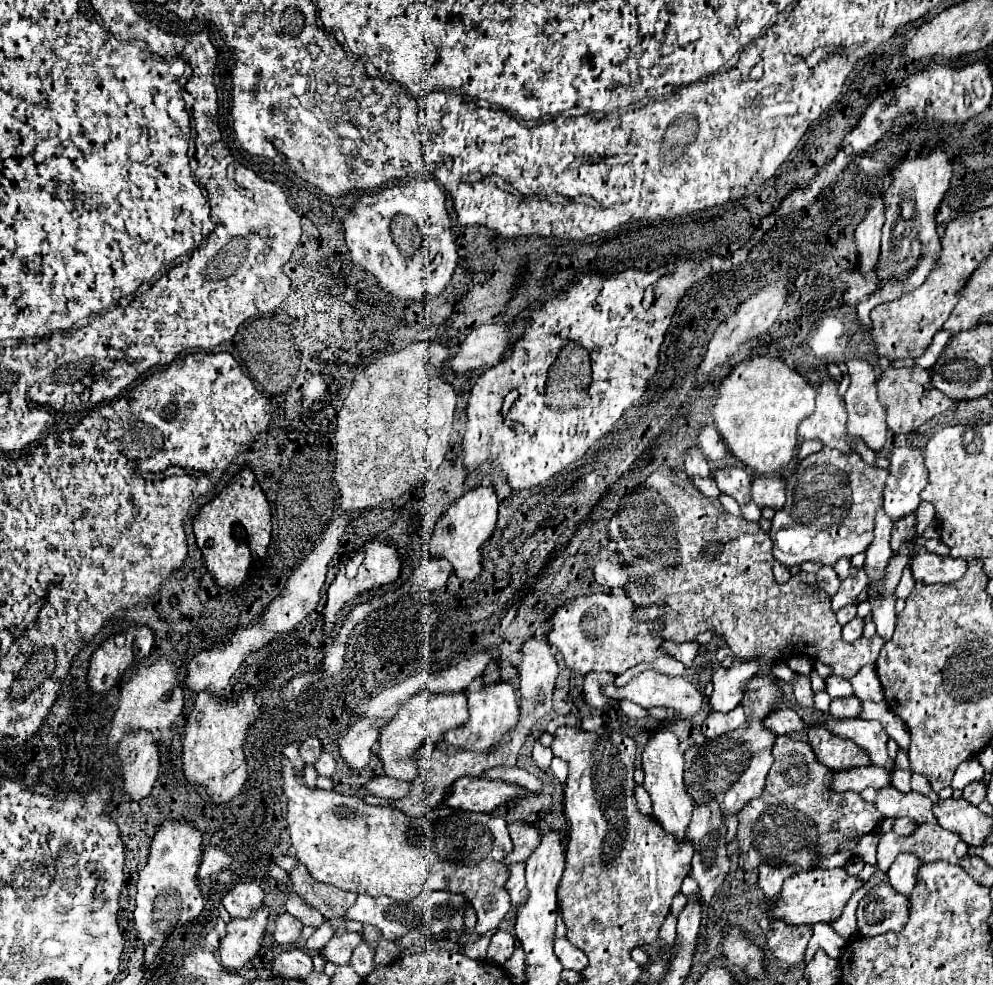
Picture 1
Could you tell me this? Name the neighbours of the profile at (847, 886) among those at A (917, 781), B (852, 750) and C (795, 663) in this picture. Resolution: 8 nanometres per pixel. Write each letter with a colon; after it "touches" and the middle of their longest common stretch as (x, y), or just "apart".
A: apart
B: apart
C: apart

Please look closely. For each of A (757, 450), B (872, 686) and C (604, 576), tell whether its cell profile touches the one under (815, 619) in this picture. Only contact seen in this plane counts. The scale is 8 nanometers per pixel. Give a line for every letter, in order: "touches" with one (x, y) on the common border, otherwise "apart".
A: apart
B: touches (861, 668)
C: touches (628, 573)

